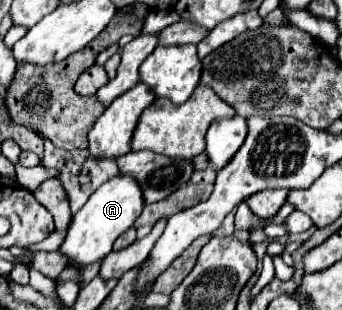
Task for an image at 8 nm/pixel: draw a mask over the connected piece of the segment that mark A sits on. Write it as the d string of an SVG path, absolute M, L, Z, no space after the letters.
M118 174L118 176L110 178L90 196L90 200L82 206L82 210L78 214L74 214L66 240L60 246L62 254L84 266L106 258L112 250L114 240L136 222L136 218L142 214L142 208L144 208L142 188L138 188L138 182L132 176Z

